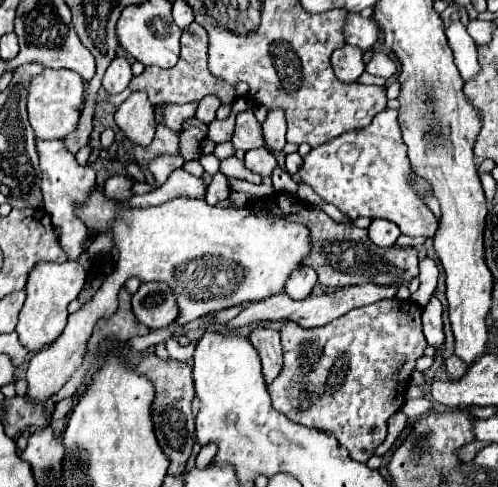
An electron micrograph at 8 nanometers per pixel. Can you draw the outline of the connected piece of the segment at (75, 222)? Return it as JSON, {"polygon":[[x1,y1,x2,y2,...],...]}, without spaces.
{"polygon":[[37,140,37,152,41,160,41,172,43,172,43,208,53,220,53,226,61,230,61,244,69,258,77,258,81,254,81,242,87,236,85,222,77,218,77,206,89,198,93,186,95,186,95,172,91,168,83,168,75,162,75,156,65,150,61,140]]}

